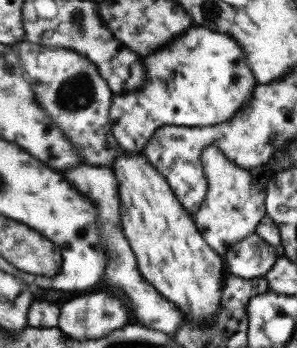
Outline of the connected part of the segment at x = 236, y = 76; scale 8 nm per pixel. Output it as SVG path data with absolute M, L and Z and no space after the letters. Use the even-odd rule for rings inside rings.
M190 28L178 44L148 56L144 64L150 82L144 84L144 90L130 92L128 98L115 99L111 108L114 136L121 150L128 153L144 152L160 127L204 127L228 122L254 98L254 71L246 62L242 46L210 28Z

